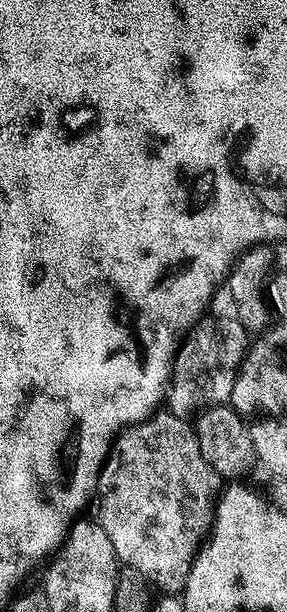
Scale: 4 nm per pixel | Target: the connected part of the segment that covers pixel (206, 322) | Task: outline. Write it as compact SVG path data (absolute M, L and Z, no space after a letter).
M203 316L201 321L182 338L182 344L178 346L178 352L174 355L174 366L170 369L170 383L166 387L164 398L165 408L177 417L193 418L203 407L212 405L224 405L229 402L234 386L234 375L246 356L248 348L248 330L237 316L210 317Z

